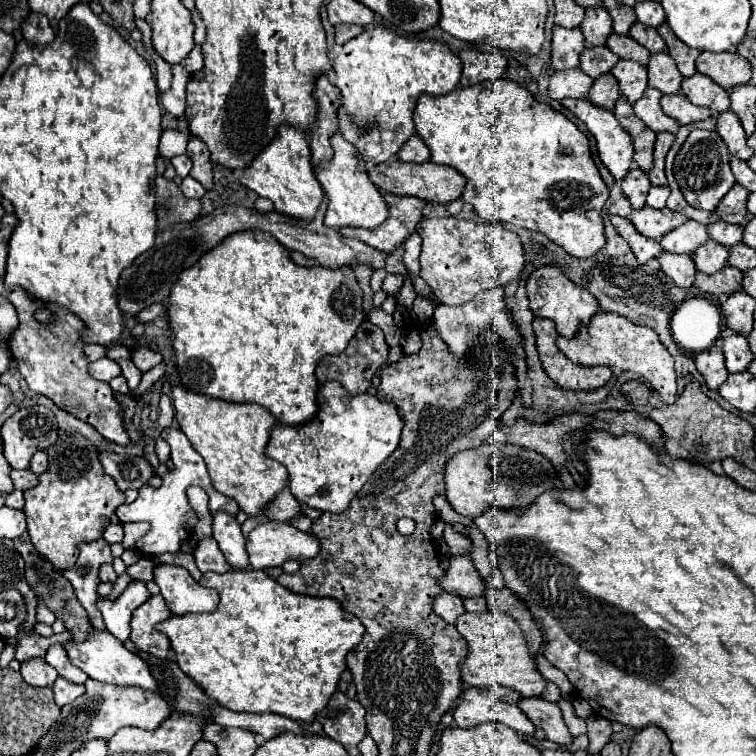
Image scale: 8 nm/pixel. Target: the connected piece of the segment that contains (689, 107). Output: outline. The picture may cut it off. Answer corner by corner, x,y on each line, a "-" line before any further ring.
674,94
674,96
664,96
662,98
662,110
676,118
682,126
684,124
692,124
696,120
706,120
712,116
710,108
704,108
704,106
696,106
692,104
684,94

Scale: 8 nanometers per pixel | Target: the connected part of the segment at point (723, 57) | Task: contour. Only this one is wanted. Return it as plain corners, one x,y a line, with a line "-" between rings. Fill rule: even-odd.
702,52
696,60
696,70
710,76
722,88
730,90
736,84
746,84
750,80
750,62
740,54
732,52

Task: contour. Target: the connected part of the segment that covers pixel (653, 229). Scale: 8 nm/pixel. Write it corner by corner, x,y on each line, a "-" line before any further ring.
642,206
638,210
634,210
628,220
638,228
640,234
644,234
646,238
662,238
664,234
668,234
670,230
682,226
688,218
682,212
674,212
670,208
650,208
650,206

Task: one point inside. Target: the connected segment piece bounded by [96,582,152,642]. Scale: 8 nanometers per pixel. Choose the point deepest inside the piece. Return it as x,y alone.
117,613

